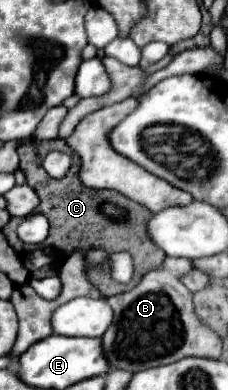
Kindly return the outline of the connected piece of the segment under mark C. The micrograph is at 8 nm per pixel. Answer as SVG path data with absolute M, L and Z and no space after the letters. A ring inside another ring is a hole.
M61 138L51 140L51 142L39 142L39 144L37 142L29 142L29 144L19 148L19 158L21 158L19 168L23 170L23 174L27 172L27 184L41 198L39 212L45 212L45 216L47 216L47 220L51 224L49 236L47 236L47 240L41 246L57 250L55 258L59 258L59 254L61 256L71 256L77 250L91 250L91 248L103 248L107 254L113 254L113 252L119 252L119 250L127 250L127 252L131 252L133 262L135 262L135 274L133 274L133 280L129 284L113 282L111 276L109 276L107 266L95 266L95 268L91 268L91 272L87 276L89 276L91 284L103 296L113 296L113 294L121 294L121 292L131 290L131 286L135 286L135 282L139 282L139 278L147 270L151 270L155 266L161 266L161 262L165 258L163 250L159 250L157 246L151 246L151 240L145 234L145 224L147 224L147 218L151 218L151 212L145 206L139 206L139 204L127 200L119 192L93 190L93 188L83 186L77 178L71 178L71 180L55 180L55 178L51 178L45 172L45 168L43 168L43 158L49 152L53 152L53 150L71 154L71 150L67 148L65 140L61 140ZM105 202L111 202L117 208L125 210L125 218L123 220L113 220L107 214L103 214L101 206ZM135 222L141 222L141 224L135 226ZM133 226L135 226L135 230L133 230Z

